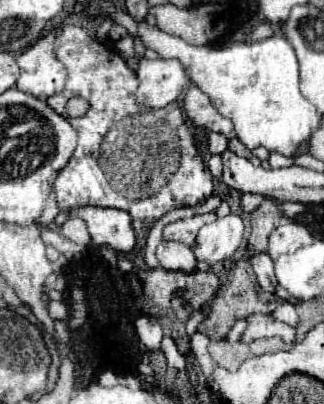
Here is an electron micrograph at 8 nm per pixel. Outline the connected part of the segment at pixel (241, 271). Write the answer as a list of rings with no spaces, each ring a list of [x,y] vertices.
[[[242,258],[240,262],[236,262],[234,270],[230,270],[230,276],[228,276],[228,282],[218,290],[216,298],[212,300],[212,304],[208,306],[208,316],[206,320],[198,326],[200,332],[208,334],[212,340],[220,340],[226,336],[226,332],[232,328],[232,324],[236,322],[236,318],[246,318],[250,314],[256,314],[256,312],[272,312],[278,304],[282,304],[283,299],[278,297],[278,300],[274,300],[274,304],[264,304],[264,302],[258,302],[256,298],[256,276],[254,276],[254,270],[250,268],[250,262],[248,258]]]

